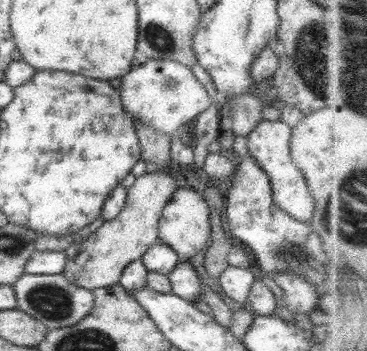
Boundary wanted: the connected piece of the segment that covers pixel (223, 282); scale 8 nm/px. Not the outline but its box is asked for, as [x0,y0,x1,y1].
[217,266,256,305]

